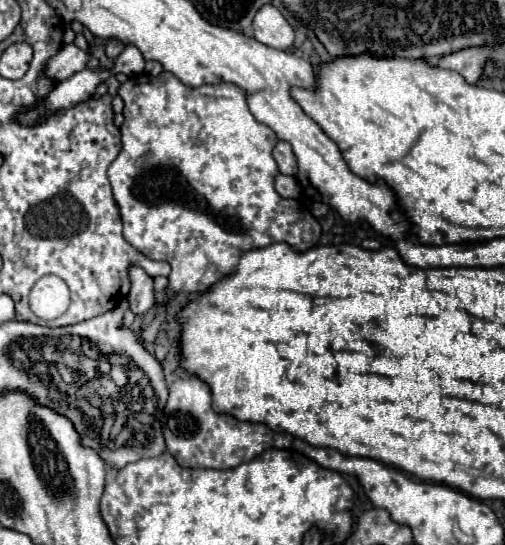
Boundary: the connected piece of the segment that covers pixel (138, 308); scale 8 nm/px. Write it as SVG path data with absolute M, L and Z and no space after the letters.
M136 265L130 267L130 281L132 289L128 293L128 307L134 315L144 315L154 307L154 287L152 279Z

